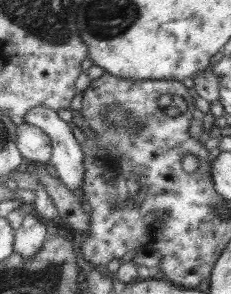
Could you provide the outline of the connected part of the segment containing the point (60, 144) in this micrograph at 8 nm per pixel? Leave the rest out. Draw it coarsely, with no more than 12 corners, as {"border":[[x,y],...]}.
{"border":[[45,106],[24,122],[50,138],[49,163],[63,185],[80,194],[83,148],[68,122]]}

